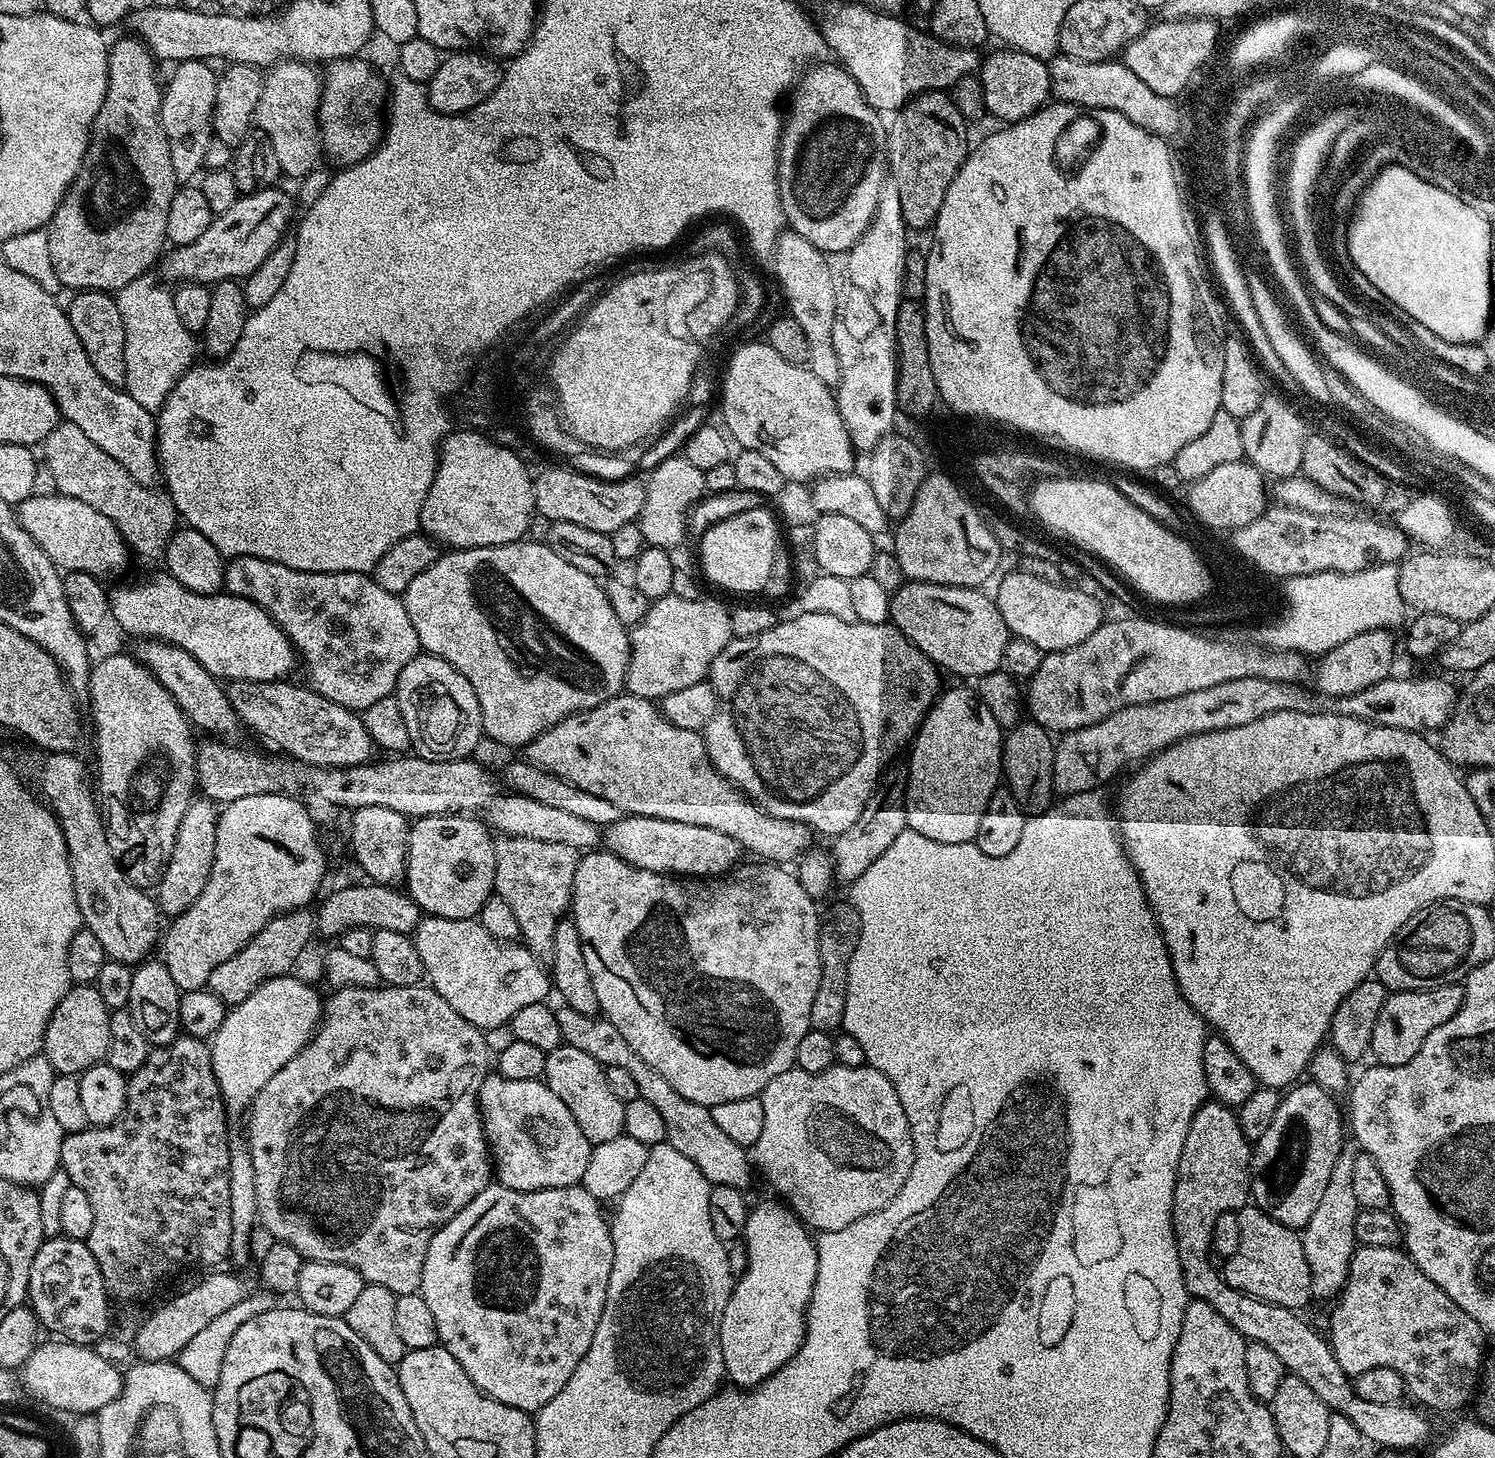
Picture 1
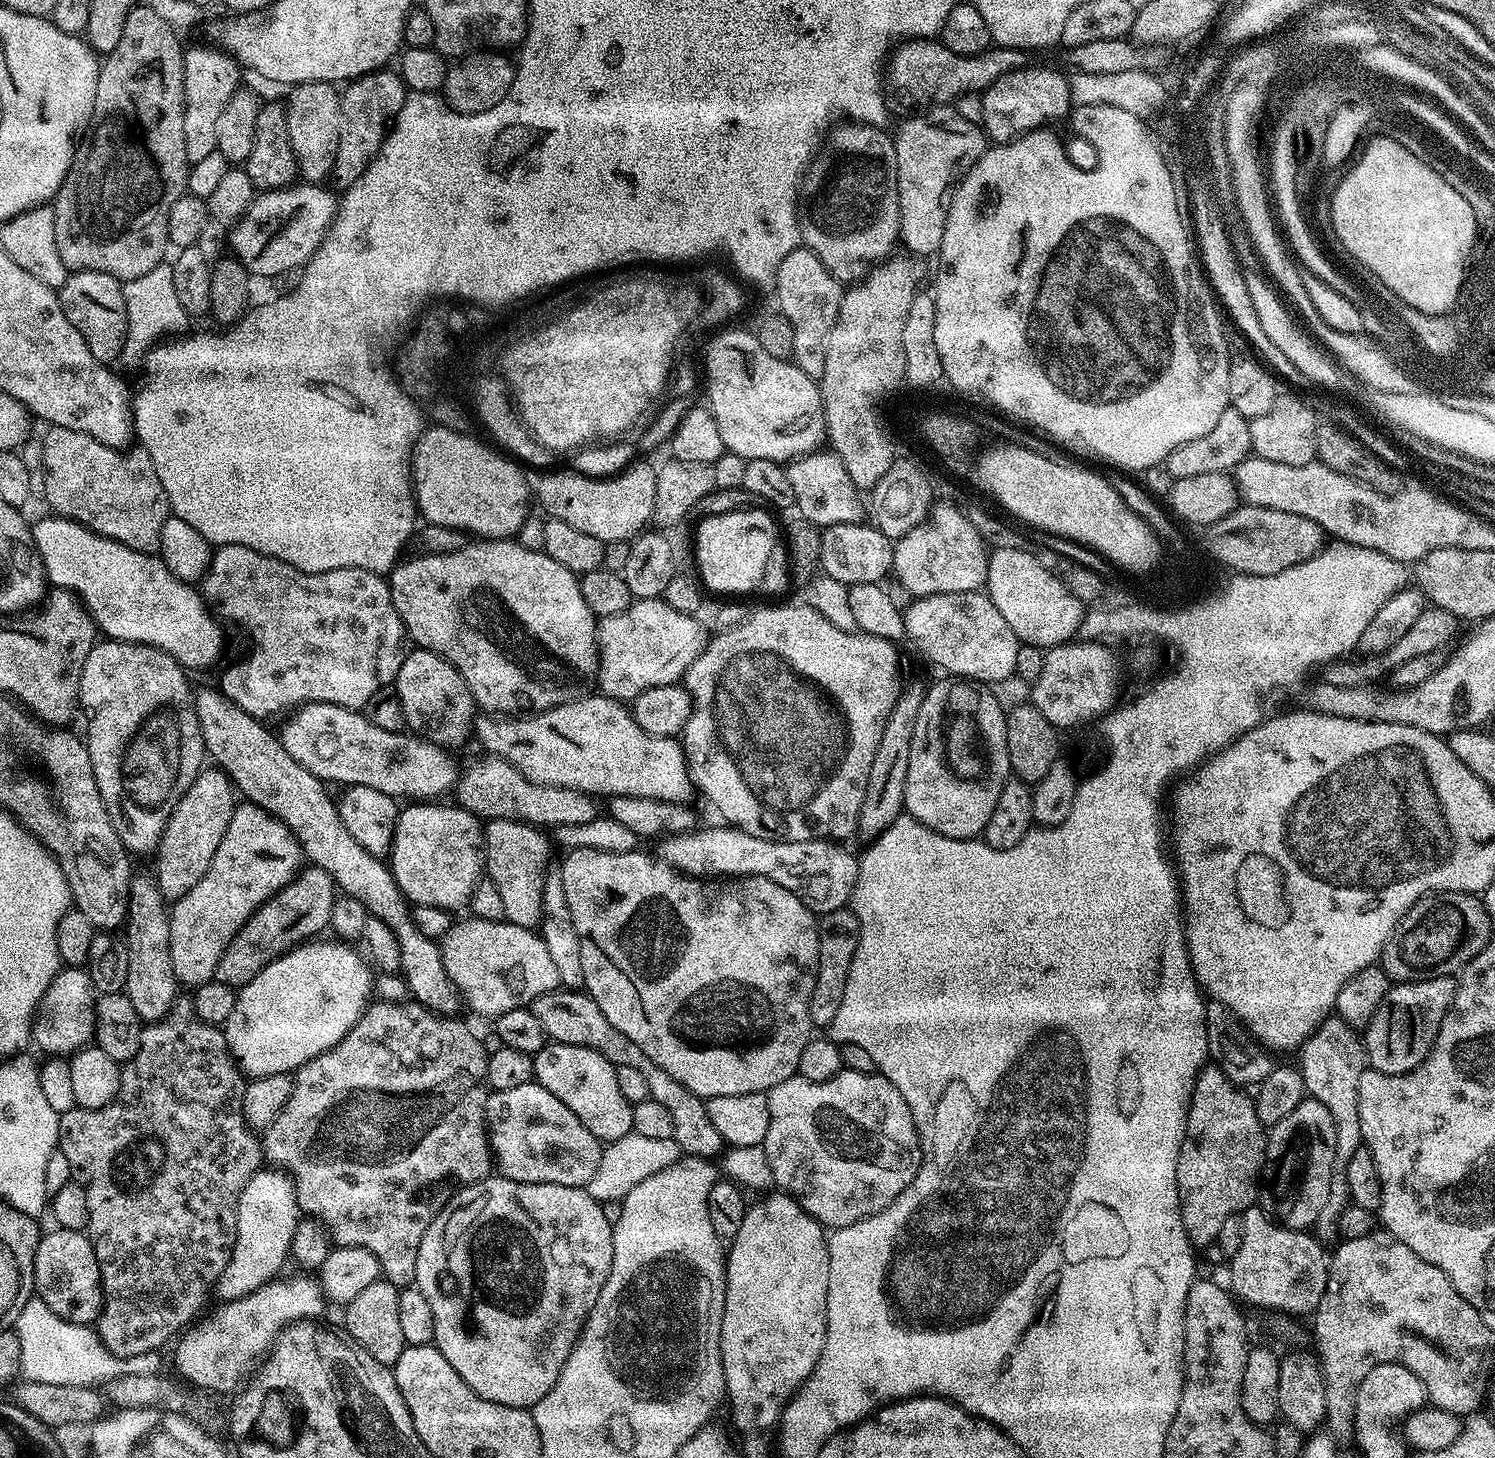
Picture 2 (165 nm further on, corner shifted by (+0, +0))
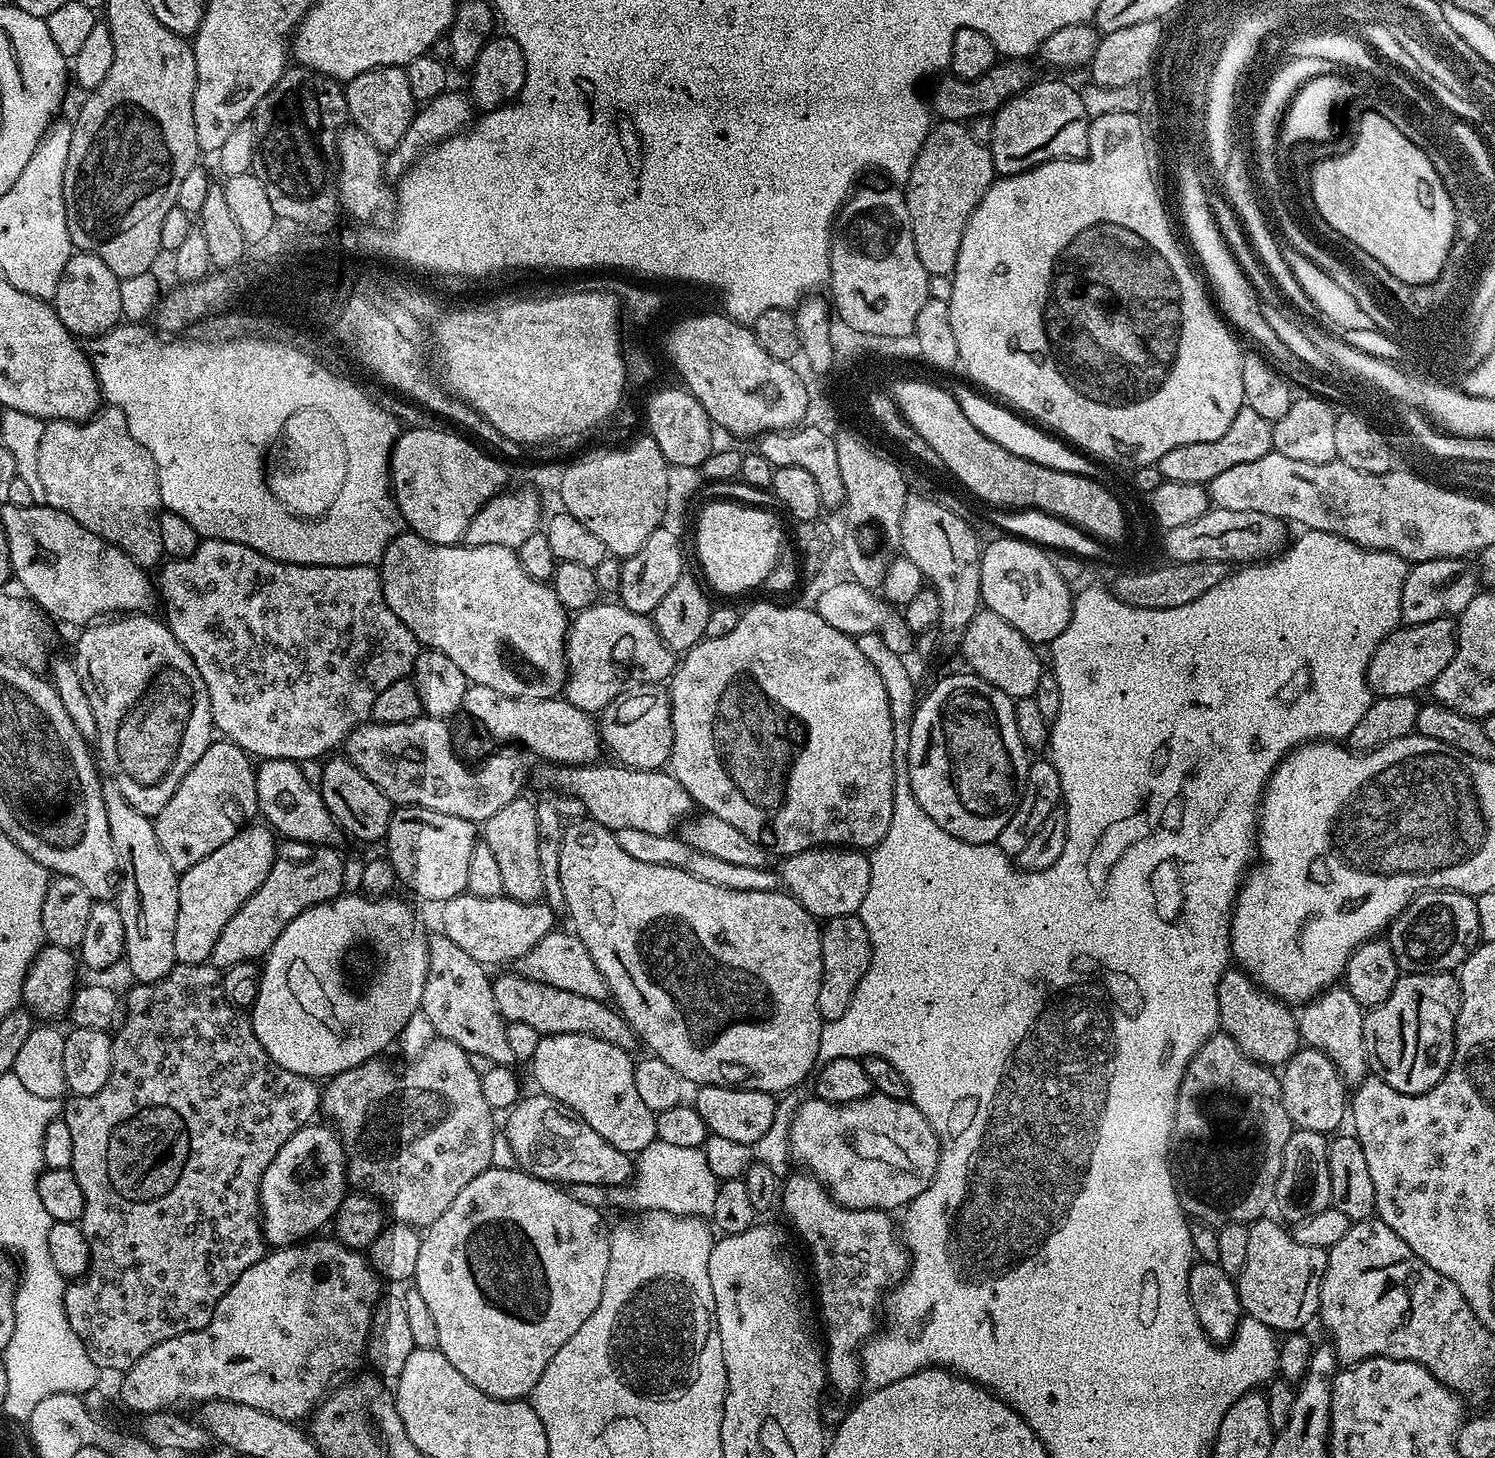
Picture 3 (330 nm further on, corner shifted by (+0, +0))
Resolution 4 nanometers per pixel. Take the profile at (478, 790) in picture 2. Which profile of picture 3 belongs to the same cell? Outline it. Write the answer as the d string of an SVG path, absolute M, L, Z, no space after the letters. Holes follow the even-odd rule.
M593 762L583 766L564 766L552 780L561 793L577 796L585 813L602 826L618 830L646 830L646 834L667 836L694 812L692 795L668 770L626 768L619 763Z

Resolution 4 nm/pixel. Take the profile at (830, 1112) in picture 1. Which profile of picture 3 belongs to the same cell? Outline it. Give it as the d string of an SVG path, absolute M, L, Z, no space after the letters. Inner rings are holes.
M869 1094L861 1100L855 1100L849 1104L831 1104L815 1098L805 1099L793 1115L793 1122L789 1130L789 1150L791 1159L793 1161L796 1159L800 1163L797 1165L803 1166L816 1179L823 1182L829 1194L847 1208L903 1209L911 1200L918 1198L918 1194L922 1194L922 1190L926 1190L930 1186L930 1182L936 1177L936 1167L940 1165L940 1139L936 1136L936 1131L932 1129L928 1119L908 1100L895 1100L879 1094Z

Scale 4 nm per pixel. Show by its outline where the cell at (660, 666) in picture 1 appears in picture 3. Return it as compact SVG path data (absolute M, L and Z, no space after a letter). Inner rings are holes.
M597 602L590 605L590 607L588 607L586 610L575 613L575 615L571 617L568 625L568 639L564 645L564 658L566 661L566 679L564 682L563 695L572 703L575 708L580 708L582 711L589 714L599 713L608 704L613 703L613 701L615 701L617 698L623 696L629 686L663 685L665 681L671 677L672 673L675 672L676 665L678 663L677 653L673 652L672 649L668 647L668 643L658 634L655 623L653 623L648 616L634 614L630 610L626 610L623 604L619 602L613 602L613 604L603 604L603 602Z

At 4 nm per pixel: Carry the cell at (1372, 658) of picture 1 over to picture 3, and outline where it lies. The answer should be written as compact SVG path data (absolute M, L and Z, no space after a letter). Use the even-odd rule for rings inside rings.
M1464 558L1454 560L1422 560L1413 563L1408 569L1408 577L1402 586L1400 618L1404 624L1434 622L1438 618L1459 617L1477 594L1478 572L1468 565Z

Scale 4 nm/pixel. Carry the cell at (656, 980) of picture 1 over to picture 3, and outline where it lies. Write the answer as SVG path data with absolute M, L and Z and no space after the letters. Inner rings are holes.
M591 818L574 820L564 830L562 854L558 858L558 874L562 878L566 916L572 919L574 934L586 946L590 958L594 958L594 966L598 966L602 978L608 983L611 1003L642 1044L648 1047L647 1051L662 1058L662 1062L666 1062L670 1070L677 1072L681 1080L692 1086L727 1084L730 1088L756 1088L759 1092L785 1094L799 1089L799 1084L808 1075L808 1079L813 1075L817 1067L816 1055L821 1051L822 1021L818 1010L818 990L822 986L822 928L817 917L811 916L799 900L784 890L734 890L698 878L684 868L638 862L638 858L626 854L626 850L618 846L618 838L612 829Z

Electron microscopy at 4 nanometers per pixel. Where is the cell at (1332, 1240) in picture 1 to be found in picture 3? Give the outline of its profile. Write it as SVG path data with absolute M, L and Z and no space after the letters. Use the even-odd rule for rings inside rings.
M1343 986L1325 988L1320 995L1307 1001L1298 1012L1301 1041L1309 1048L1319 1048L1325 1052L1348 1086L1361 1084L1370 1072L1364 1041L1365 1015L1365 1009L1354 1002L1354 994L1350 994L1350 990Z

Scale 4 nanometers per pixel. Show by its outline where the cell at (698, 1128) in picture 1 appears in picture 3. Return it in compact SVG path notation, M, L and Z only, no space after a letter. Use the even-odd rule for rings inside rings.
M512 972L492 980L494 1002L498 1002L498 1010L507 1023L526 1022L526 1026L534 1026L534 1030L538 1030L541 1036L590 1034L625 1050L632 1050L638 1044L636 1033L609 1003L582 998L582 994L570 994L570 990L558 990L558 986L543 984Z

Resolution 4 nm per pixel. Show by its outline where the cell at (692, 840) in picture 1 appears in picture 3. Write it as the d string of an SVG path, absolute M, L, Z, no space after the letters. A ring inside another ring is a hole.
M821 846L785 855L783 860L784 865L778 868L779 879L811 916L827 922L859 913L862 898L866 898L870 886L872 869L869 857L863 851L847 846Z

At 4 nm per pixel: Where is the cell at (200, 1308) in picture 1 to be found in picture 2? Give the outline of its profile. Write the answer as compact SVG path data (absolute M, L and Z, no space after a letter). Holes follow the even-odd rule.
M264 1166L246 1182L236 1211L236 1249L218 1285L221 1301L249 1296L263 1284L281 1275L280 1267L290 1260L295 1228L302 1219L296 1182L276 1166Z

